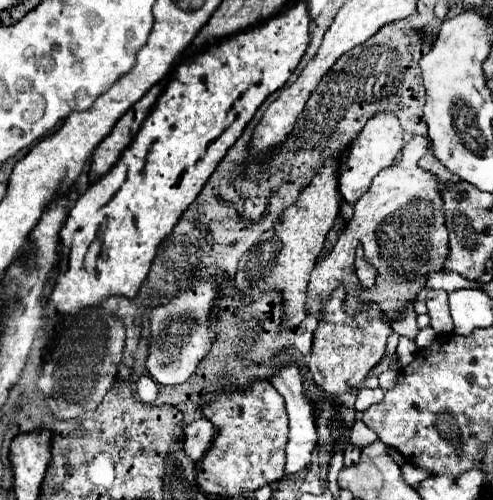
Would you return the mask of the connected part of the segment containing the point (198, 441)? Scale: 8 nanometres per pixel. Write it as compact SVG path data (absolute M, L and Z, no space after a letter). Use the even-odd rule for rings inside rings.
M199 418L185 428L183 450L193 462L199 462L199 458L209 450L213 432L215 432L215 426L207 418Z

